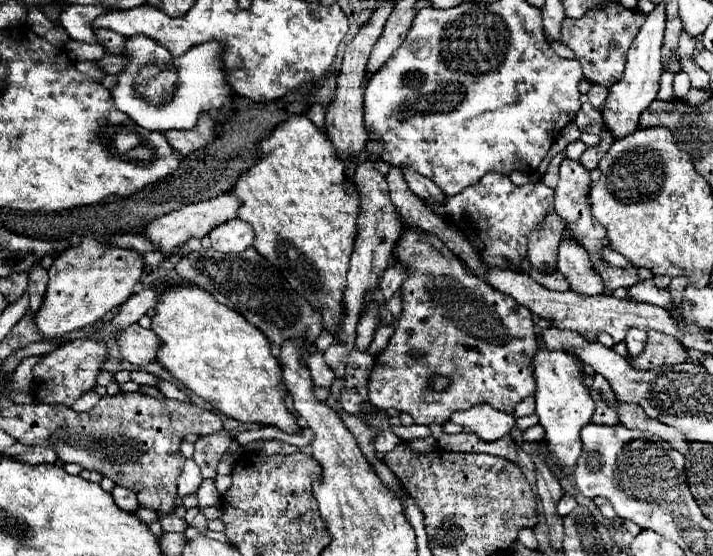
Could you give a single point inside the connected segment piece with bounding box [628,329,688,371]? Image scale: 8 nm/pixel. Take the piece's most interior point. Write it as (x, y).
(661, 349)

